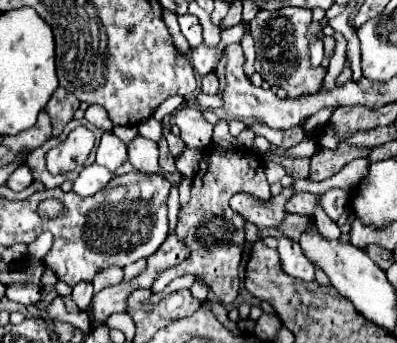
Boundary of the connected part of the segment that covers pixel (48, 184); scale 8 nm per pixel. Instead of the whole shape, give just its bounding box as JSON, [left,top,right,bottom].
[26,118,105,189]

